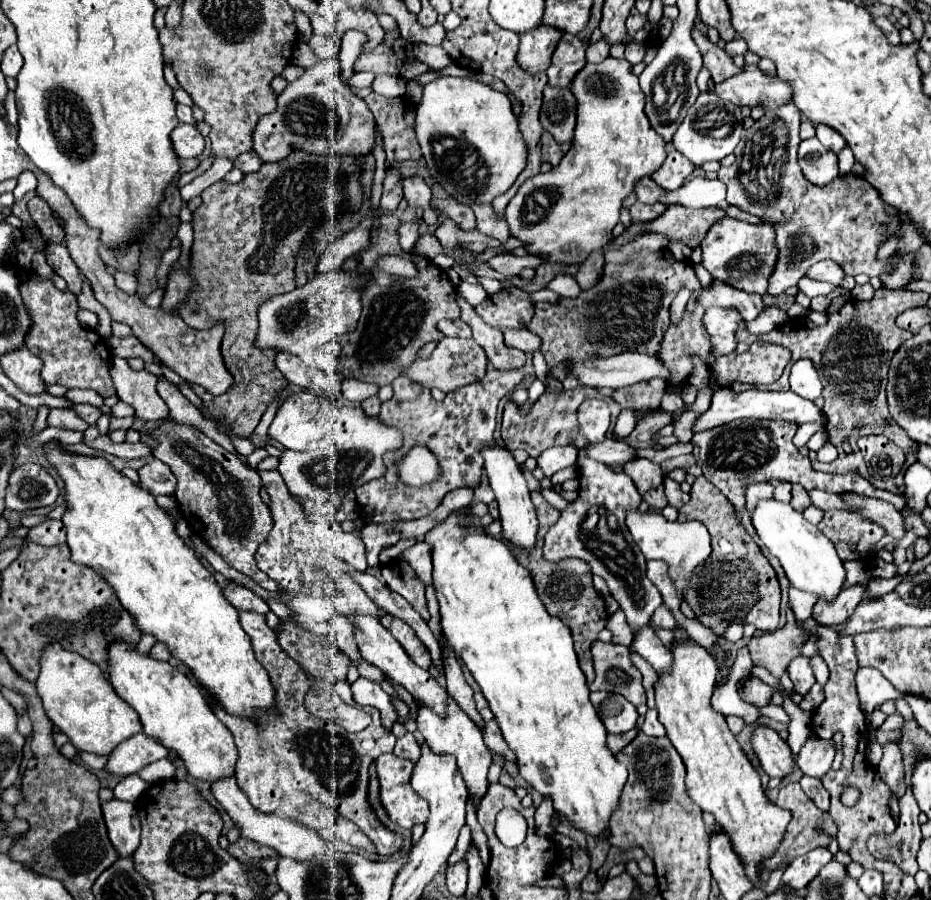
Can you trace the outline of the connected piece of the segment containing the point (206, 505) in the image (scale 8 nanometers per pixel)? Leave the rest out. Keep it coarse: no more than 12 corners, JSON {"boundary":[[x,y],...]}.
{"boundary":[[160,421],[152,455],[176,477],[194,535],[266,591],[272,529],[256,469],[200,429]]}

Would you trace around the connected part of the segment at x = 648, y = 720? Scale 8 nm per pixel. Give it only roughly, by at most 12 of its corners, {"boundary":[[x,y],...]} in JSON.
{"boundary":[[648,709],[640,731],[652,737],[666,735],[656,709]]}

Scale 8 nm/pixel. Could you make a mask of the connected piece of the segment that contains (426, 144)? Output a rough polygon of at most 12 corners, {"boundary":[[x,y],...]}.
{"boundary":[[424,85],[416,137],[434,181],[488,205],[526,167],[510,99]]}

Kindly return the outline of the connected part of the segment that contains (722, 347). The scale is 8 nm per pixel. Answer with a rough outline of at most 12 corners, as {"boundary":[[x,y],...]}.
{"boundary":[[710,307],[704,327],[712,351],[736,349],[742,315],[734,307]]}

